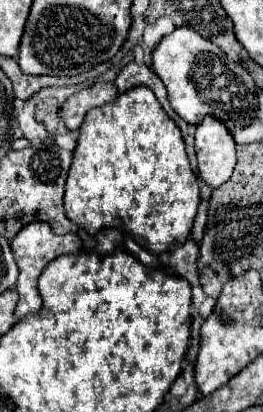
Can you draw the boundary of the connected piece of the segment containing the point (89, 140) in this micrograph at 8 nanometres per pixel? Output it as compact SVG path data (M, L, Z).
M133 87L117 95L111 103L91 109L79 127L77 147L65 185L65 213L87 233L97 233L103 227L127 231L143 249L161 253L171 243L183 243L191 233L199 207L197 177L189 167L181 129L163 111L157 97L147 87Z

